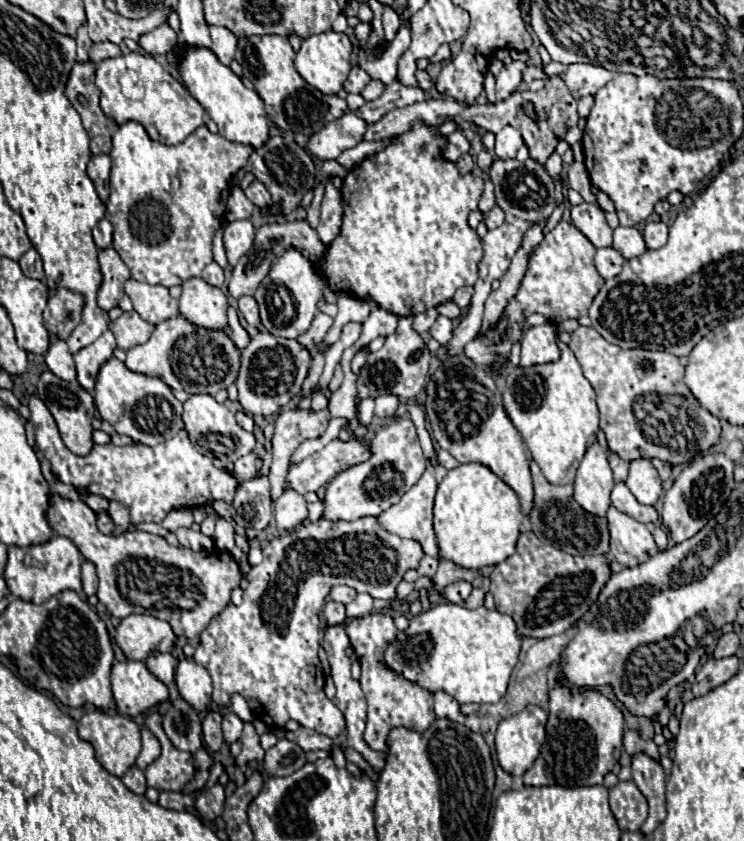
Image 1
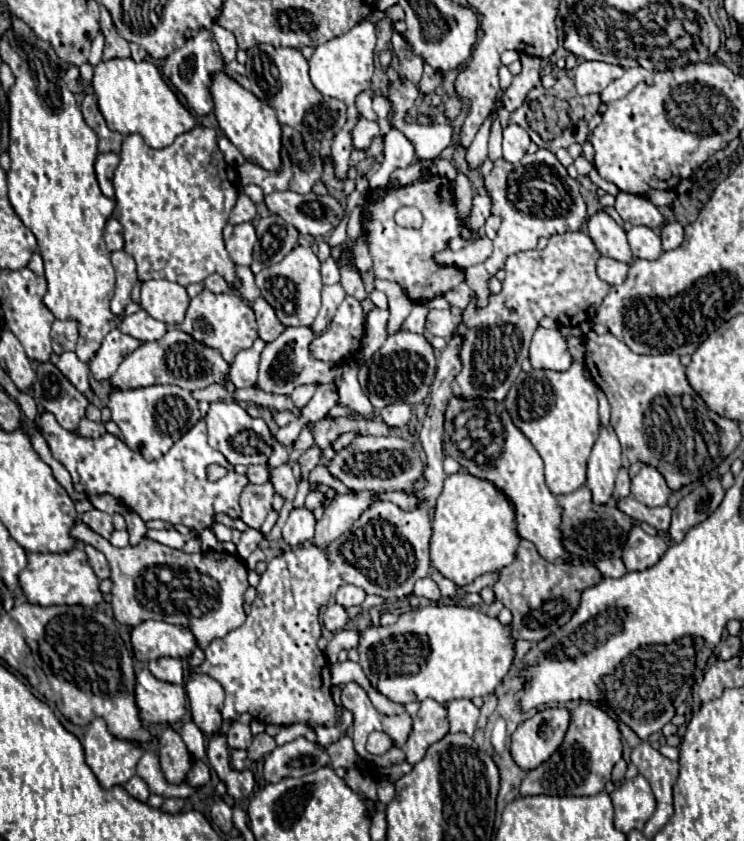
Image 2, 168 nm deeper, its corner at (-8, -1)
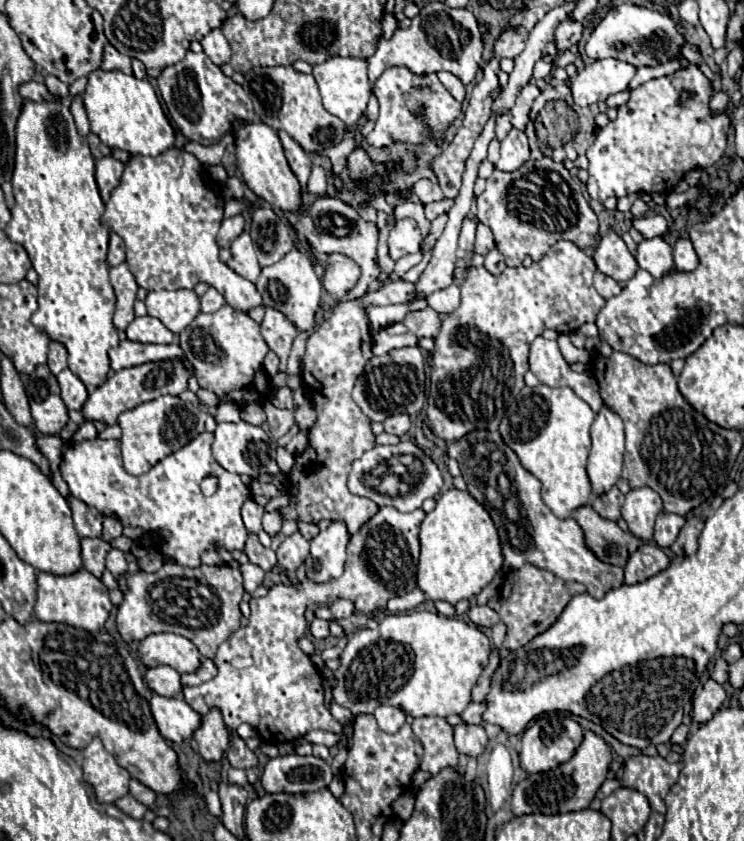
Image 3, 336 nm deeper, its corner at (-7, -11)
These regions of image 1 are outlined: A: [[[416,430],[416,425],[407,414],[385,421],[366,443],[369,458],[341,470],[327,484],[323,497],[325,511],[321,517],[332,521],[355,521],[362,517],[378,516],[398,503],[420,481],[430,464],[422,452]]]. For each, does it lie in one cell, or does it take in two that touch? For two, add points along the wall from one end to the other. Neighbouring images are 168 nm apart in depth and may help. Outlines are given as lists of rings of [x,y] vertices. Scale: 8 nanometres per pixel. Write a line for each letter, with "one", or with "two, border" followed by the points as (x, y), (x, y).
A: one

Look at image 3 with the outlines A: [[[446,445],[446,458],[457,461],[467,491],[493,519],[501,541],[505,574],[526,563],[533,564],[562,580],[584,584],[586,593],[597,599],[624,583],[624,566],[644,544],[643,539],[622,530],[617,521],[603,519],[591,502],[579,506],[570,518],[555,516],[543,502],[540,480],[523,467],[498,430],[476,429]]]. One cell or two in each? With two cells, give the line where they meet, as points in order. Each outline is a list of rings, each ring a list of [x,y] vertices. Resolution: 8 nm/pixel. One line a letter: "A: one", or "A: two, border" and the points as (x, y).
A: two, border (572, 517), (582, 531), (584, 544), (602, 561), (623, 568)

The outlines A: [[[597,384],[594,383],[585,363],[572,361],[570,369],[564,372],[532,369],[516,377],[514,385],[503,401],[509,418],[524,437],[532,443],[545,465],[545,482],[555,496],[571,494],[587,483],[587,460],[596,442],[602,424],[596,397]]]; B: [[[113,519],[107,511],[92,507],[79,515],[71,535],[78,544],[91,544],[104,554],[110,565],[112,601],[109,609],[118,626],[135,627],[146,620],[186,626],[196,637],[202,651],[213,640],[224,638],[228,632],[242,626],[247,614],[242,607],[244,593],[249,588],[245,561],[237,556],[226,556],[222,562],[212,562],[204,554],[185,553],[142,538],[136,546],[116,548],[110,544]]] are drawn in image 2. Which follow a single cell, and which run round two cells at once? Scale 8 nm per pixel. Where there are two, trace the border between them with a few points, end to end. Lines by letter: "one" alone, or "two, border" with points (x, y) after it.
A: one
B: two, border (78, 519), (93, 530), (108, 540)

